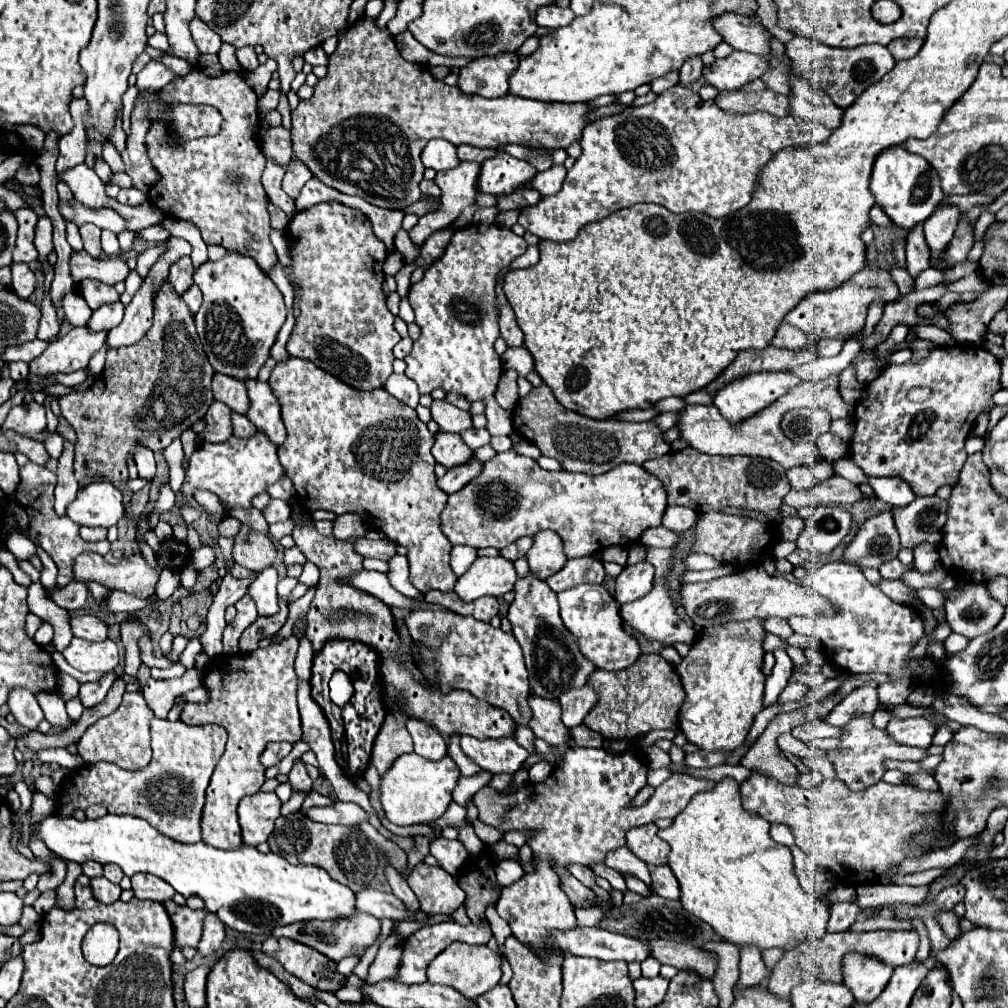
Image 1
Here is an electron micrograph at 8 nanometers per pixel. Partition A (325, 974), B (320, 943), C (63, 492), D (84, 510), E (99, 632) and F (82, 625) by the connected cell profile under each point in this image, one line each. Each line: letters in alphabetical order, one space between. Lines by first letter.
A
B
C
D
E F

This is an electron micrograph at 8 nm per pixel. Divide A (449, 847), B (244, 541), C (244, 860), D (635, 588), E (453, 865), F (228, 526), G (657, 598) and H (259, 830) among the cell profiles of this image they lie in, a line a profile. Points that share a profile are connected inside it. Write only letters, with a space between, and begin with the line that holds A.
A E
B
C
D
F
G
H

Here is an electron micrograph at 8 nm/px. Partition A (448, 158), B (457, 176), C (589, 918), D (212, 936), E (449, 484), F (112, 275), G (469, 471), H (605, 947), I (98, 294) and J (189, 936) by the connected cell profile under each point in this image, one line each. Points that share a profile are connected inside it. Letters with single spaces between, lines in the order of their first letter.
A
B
C
D
E G
F
H
I
J

